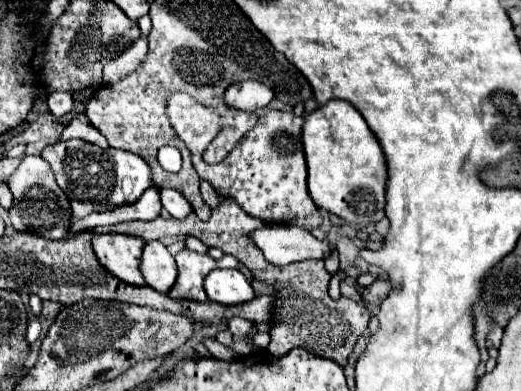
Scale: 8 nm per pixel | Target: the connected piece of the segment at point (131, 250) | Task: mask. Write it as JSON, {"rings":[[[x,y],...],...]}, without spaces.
{"rings":[[[92,235],[92,247],[108,273],[128,285],[146,285],[140,273],[142,239],[128,235]]]}

